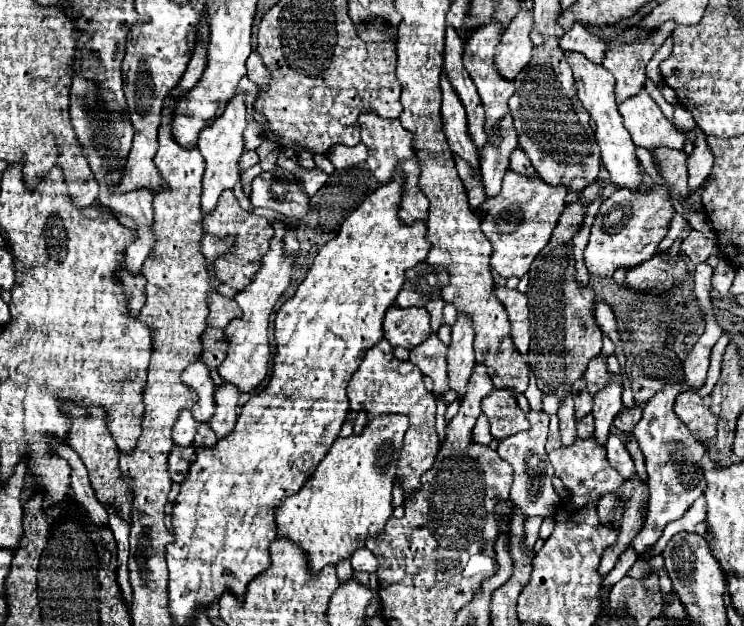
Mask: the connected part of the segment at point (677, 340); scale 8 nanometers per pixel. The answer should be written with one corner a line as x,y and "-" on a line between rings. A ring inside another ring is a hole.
590,275
589,285
596,289
596,299
604,299
612,305
620,335
624,341
628,339
624,353
628,361
626,371
632,379
634,399
638,403
644,403
652,399
660,389
664,389
664,385
680,381
680,377
684,377
682,359
692,351
692,345
704,333
704,319
694,297
692,279
668,295
651,295
624,288
614,281
614,277

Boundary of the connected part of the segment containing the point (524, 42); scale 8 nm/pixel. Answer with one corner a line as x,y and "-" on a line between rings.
522,9
506,27
502,41
496,47
496,69
502,77
514,79
528,65
534,49
534,43
530,39
532,25
532,11

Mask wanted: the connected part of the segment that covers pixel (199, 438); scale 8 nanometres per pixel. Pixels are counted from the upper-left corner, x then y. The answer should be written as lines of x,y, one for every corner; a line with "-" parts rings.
198,423
198,433
194,437
194,445
196,447
212,447
212,445
216,445
216,441
218,441
218,437
216,437
216,433
212,433
212,427

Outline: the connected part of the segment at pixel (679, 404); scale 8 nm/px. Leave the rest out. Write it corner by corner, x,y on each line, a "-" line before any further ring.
684,391
680,393
680,397
676,397
674,413
698,439
710,441
716,437
716,417
710,413
704,399
694,391

